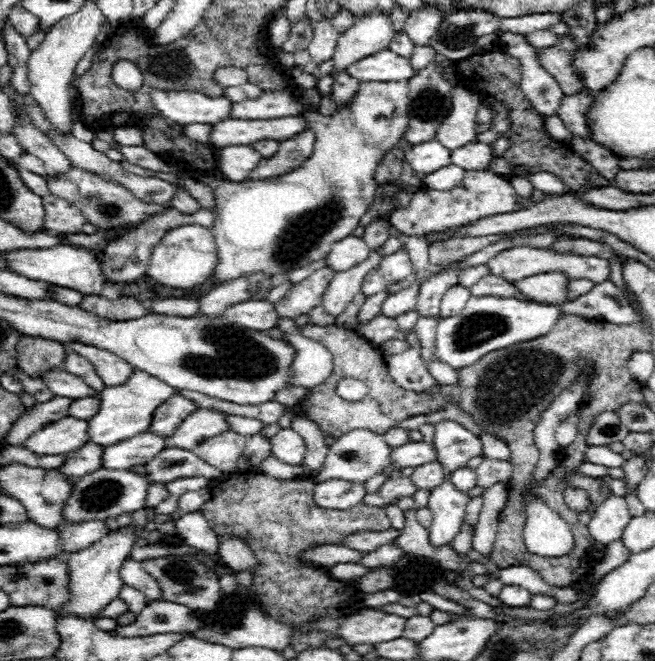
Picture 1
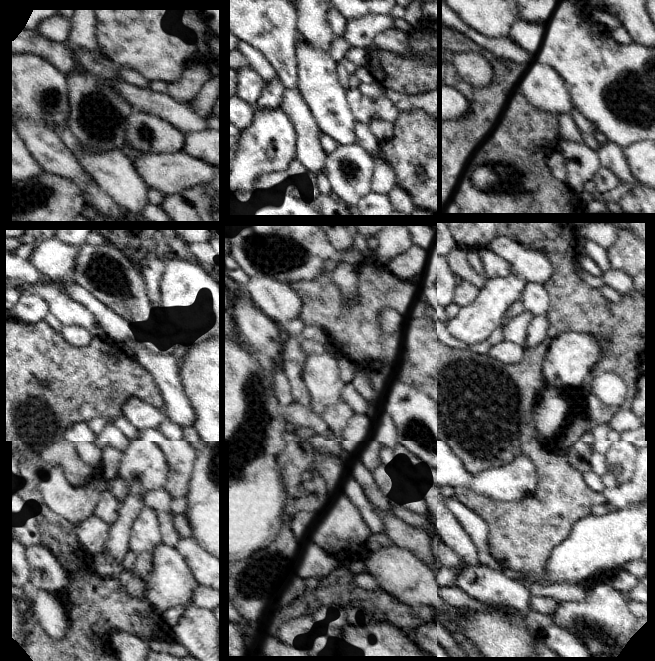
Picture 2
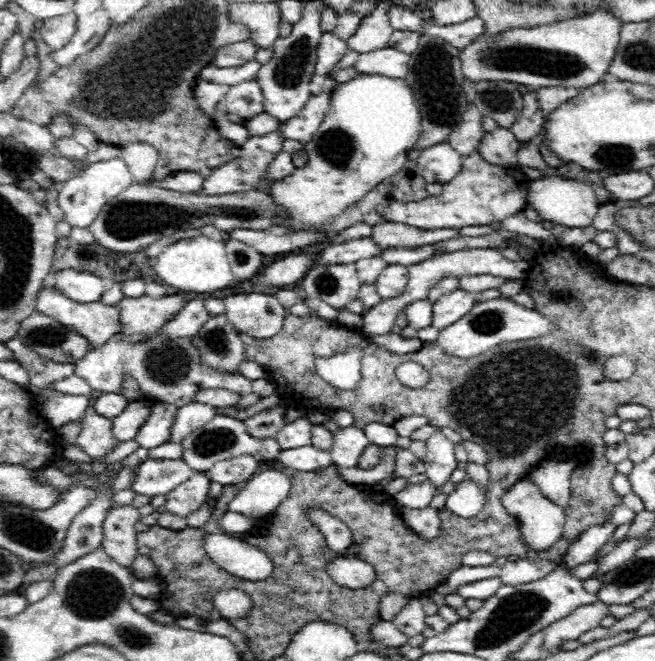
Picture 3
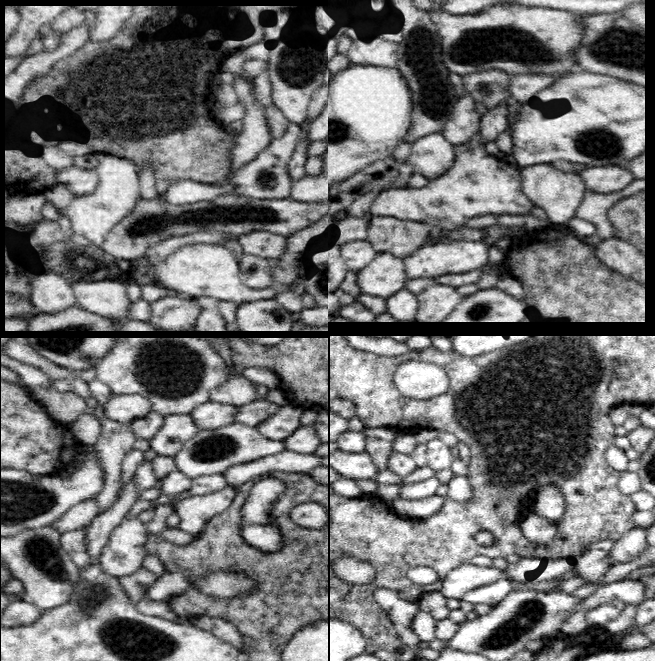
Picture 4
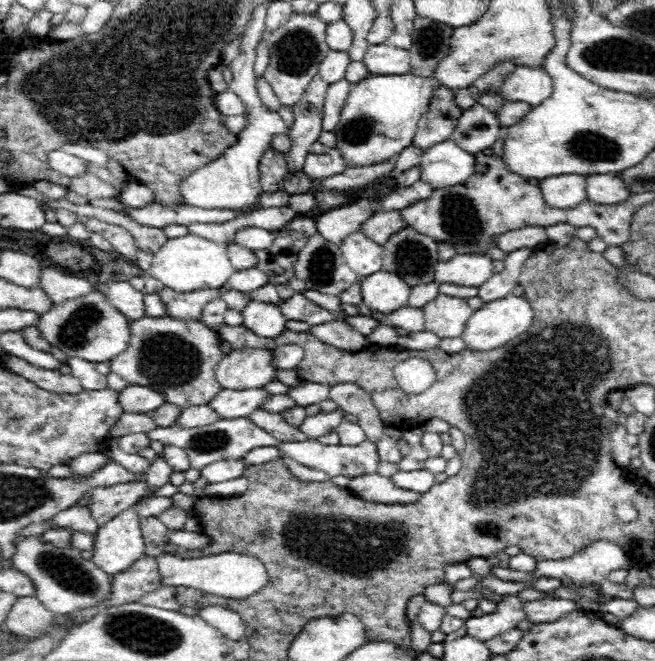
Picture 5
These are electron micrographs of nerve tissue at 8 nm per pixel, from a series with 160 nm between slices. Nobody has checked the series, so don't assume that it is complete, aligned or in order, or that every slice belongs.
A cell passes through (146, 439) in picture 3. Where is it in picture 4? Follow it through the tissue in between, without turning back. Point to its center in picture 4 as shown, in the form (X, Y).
(177, 429)

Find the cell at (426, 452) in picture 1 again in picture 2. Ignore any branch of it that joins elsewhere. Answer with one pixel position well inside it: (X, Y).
(439, 283)

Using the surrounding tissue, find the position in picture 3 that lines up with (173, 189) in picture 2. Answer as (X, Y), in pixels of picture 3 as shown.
(98, 318)

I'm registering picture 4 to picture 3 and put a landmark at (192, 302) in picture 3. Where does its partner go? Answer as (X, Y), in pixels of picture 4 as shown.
(197, 307)

